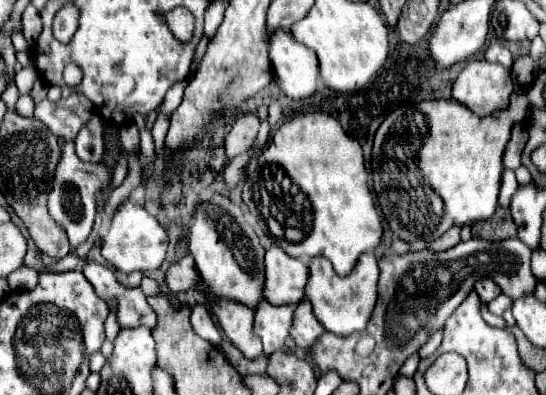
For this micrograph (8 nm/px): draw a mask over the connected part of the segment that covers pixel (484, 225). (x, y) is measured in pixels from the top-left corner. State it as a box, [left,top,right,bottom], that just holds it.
[472,206,516,242]

